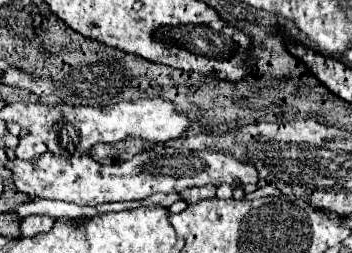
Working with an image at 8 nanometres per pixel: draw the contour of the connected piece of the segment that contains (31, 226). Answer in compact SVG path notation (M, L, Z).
M27 216L23 220L23 236L39 236L39 232L49 232L53 220L49 216Z

